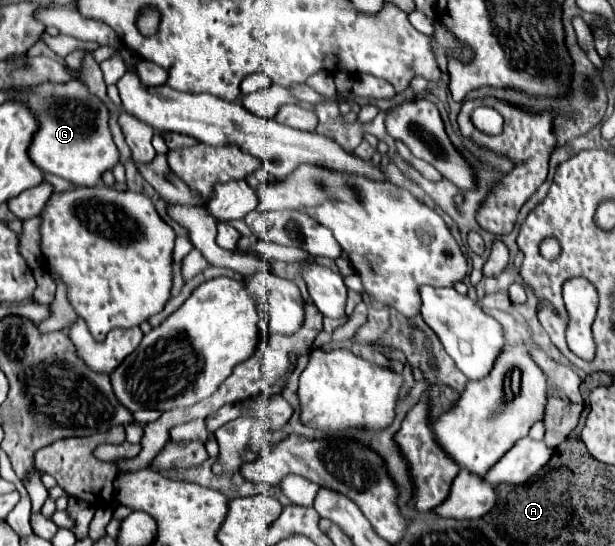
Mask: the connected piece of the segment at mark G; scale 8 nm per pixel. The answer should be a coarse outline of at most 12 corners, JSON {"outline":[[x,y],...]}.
{"outline":[[84,84],[18,88],[42,172],[94,186],[120,162]]}

